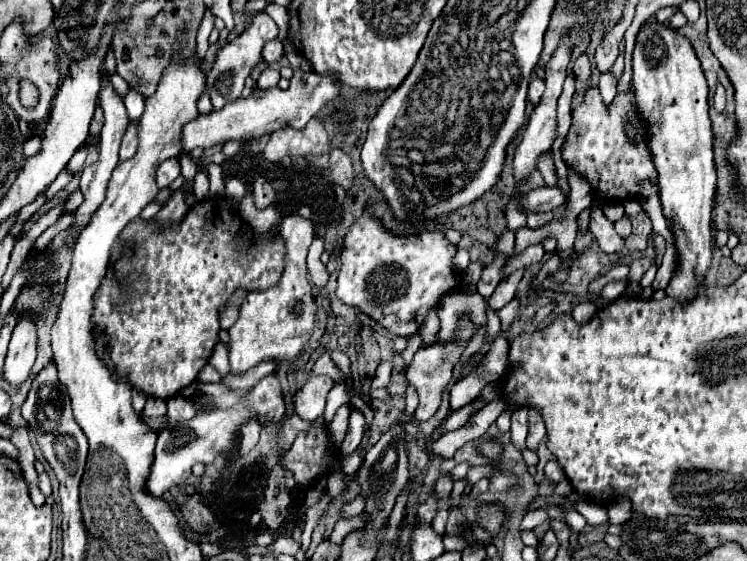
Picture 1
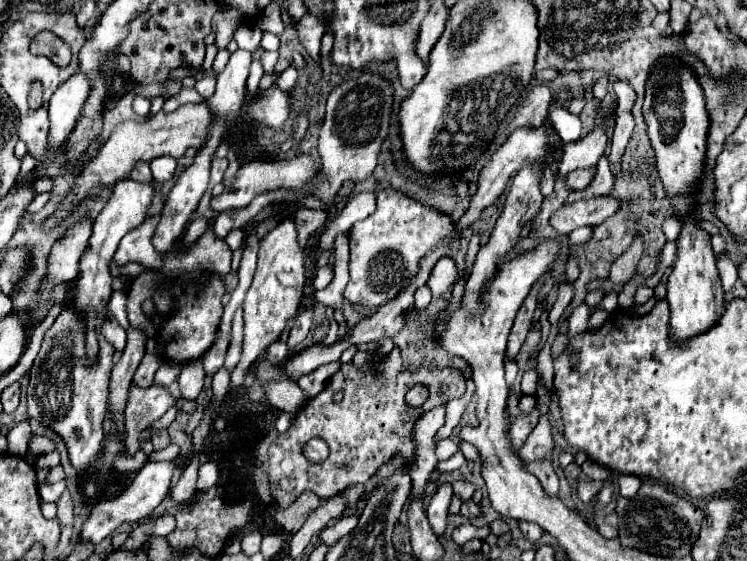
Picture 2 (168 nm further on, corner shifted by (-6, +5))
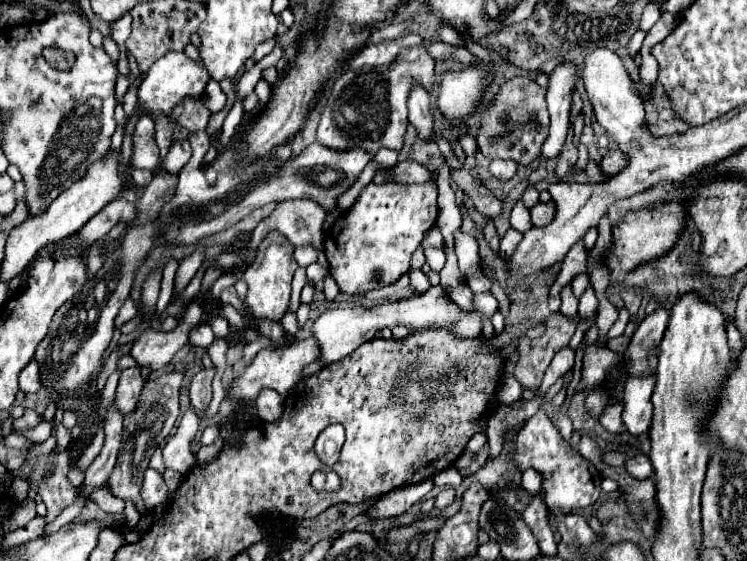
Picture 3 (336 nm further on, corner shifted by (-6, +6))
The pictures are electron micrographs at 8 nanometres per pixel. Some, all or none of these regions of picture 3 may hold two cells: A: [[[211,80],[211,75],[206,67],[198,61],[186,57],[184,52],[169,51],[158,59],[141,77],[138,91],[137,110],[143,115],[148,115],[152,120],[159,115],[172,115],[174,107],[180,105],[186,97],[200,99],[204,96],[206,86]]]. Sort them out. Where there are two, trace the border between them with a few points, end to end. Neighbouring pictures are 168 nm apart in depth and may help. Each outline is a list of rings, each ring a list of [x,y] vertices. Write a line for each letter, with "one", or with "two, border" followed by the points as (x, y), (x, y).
A: one

